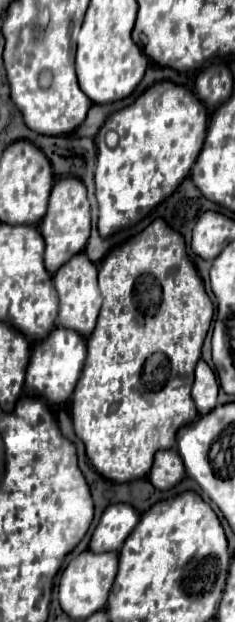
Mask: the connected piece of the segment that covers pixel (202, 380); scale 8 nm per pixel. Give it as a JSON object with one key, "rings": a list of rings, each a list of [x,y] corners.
{"rings":[[[199,360],[195,368],[195,382],[191,392],[199,414],[205,414],[207,410],[217,406],[217,390],[219,390],[219,384],[213,370],[207,366],[205,360]]]}

